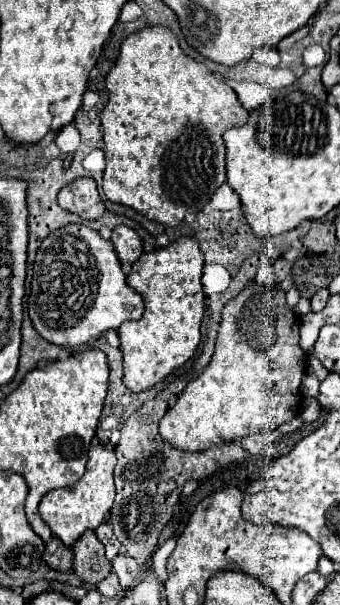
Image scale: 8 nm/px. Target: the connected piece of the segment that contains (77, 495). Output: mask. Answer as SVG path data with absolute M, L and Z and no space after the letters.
M97 444L89 449L89 462L83 478L73 488L57 488L43 496L39 504L41 518L49 524L51 532L61 538L67 546L71 546L85 530L95 530L107 516L115 500L115 484L113 484L113 468L115 468L115 452L113 446Z

